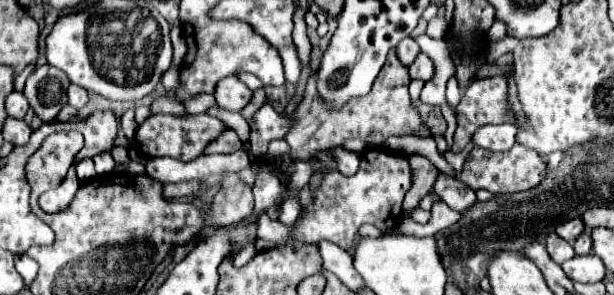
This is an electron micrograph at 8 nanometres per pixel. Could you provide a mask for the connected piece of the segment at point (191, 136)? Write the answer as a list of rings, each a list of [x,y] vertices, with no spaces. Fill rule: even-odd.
[[[156,113],[150,115],[136,131],[136,141],[142,155],[146,157],[174,157],[174,159],[184,159],[184,147],[190,145],[190,159],[200,157],[206,149],[208,143],[218,139],[226,131],[226,125],[222,121],[216,121],[210,115],[186,115],[186,117],[174,117],[174,115],[164,115]]]

